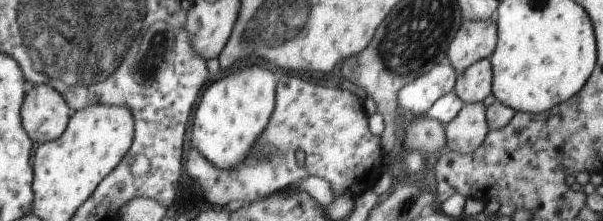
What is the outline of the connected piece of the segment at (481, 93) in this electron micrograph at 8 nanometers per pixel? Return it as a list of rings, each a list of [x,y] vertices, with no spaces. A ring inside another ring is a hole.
[[[485,58],[457,75],[454,92],[464,104],[483,102],[492,93],[492,83],[492,63],[490,58]]]

